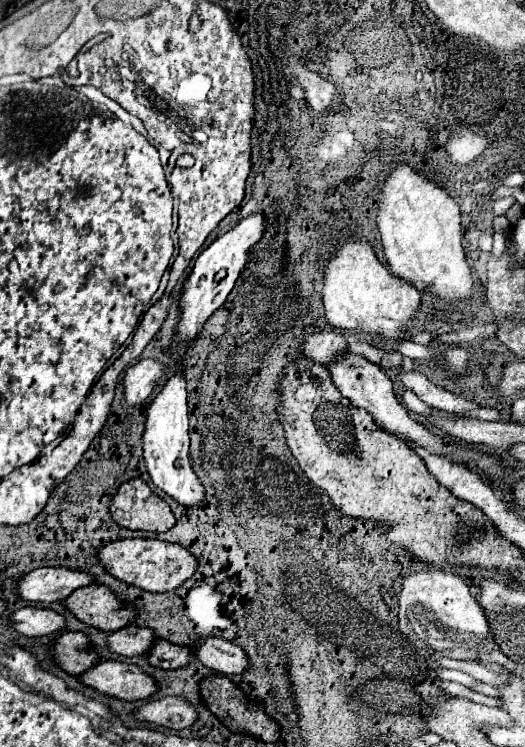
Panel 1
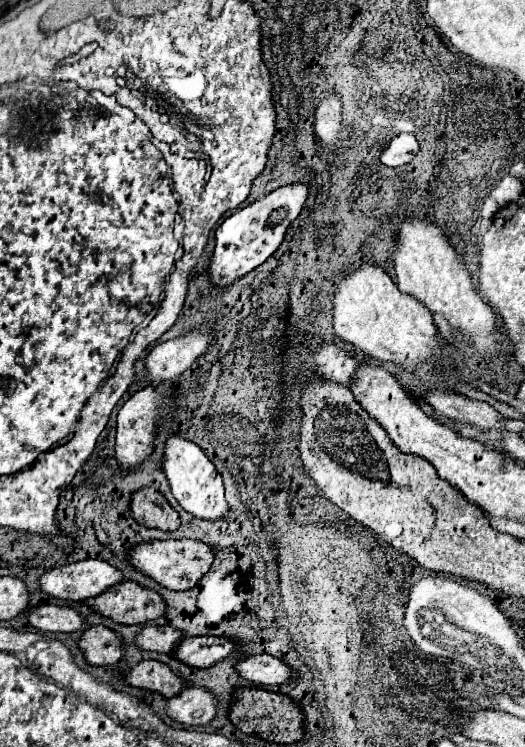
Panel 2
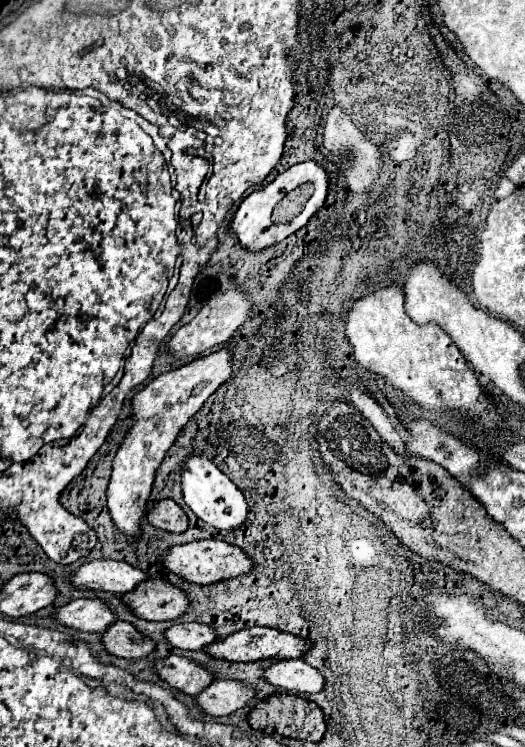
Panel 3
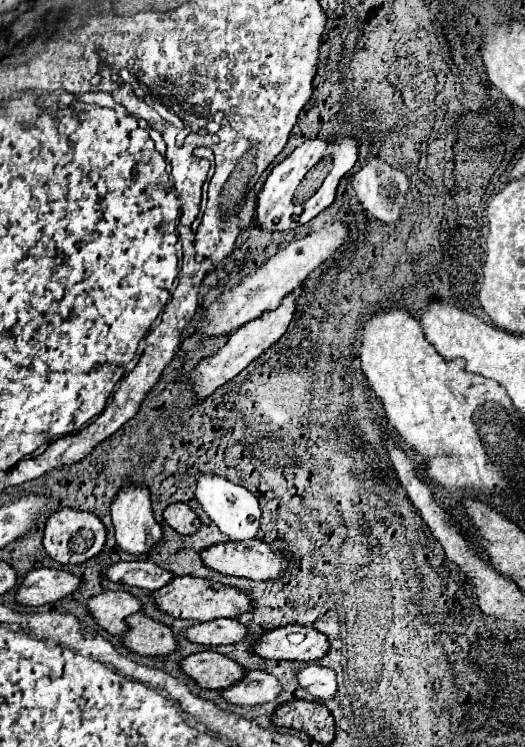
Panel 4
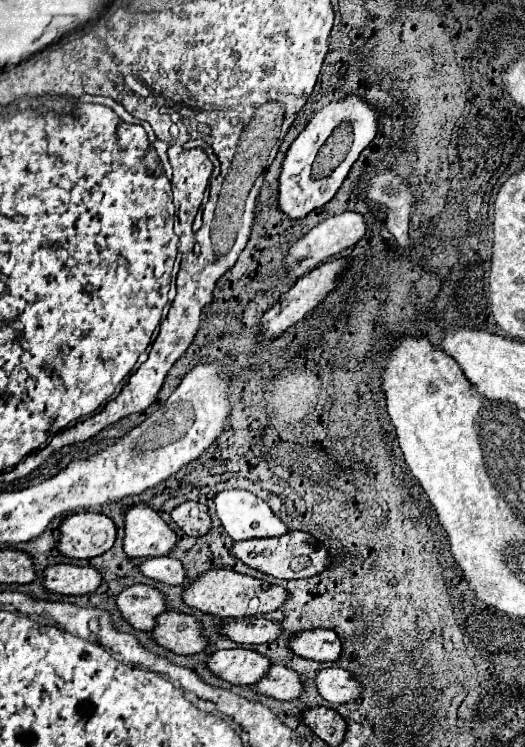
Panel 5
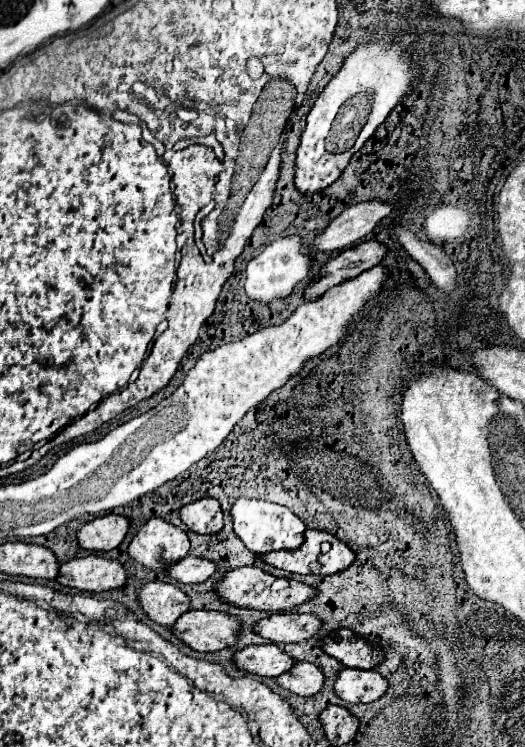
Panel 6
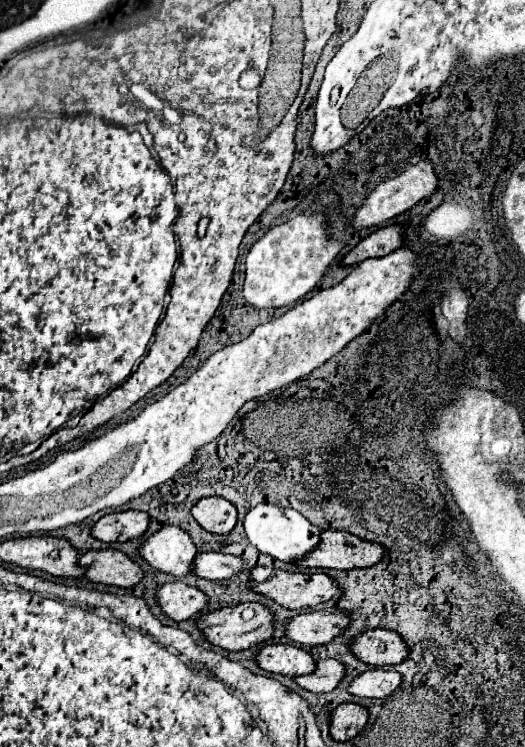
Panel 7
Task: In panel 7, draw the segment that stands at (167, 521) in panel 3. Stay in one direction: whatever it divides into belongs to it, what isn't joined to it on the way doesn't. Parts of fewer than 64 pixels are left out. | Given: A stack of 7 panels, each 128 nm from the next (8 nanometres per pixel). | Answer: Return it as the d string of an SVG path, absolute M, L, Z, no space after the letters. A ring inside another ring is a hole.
M218 496L198 500L192 506L190 514L206 532L212 534L228 534L236 524L236 508Z

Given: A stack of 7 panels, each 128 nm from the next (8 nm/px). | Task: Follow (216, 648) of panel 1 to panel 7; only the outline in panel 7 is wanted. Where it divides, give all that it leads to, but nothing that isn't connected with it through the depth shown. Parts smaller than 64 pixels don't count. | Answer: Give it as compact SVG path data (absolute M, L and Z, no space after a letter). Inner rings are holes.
M374 668L358 674L350 682L348 692L360 698L386 698L400 686L400 682L402 682L402 676L396 674L394 670Z

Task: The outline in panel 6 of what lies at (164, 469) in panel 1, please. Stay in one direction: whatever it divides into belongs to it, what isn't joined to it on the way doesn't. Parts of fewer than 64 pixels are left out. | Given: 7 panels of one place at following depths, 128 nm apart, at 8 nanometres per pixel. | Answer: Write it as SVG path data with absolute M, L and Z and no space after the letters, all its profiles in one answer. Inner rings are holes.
M238 498L230 508L230 516L234 520L234 532L244 542L244 546L256 554L272 552L272 550L294 550L304 542L304 522L294 516L288 508L280 504L272 504L266 500L248 500Z

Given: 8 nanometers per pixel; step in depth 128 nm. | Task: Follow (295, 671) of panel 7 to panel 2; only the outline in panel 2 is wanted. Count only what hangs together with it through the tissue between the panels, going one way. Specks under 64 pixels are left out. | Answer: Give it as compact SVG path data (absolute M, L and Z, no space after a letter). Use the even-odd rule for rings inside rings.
M144 660L124 674L124 682L134 688L158 692L164 698L176 696L184 688L182 680L164 664L156 660Z

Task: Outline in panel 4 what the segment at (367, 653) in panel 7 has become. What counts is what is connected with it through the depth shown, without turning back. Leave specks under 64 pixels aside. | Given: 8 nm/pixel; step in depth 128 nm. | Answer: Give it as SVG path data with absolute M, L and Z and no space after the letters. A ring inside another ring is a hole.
M280 626L262 634L252 652L268 660L314 662L328 652L328 638L314 628Z

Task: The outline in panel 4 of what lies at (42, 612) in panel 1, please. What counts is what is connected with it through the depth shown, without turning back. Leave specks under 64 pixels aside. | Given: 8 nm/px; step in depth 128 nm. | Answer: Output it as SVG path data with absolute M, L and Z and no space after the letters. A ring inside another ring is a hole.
M122 590L102 592L88 600L88 614L94 618L98 626L102 626L108 634L122 634L128 630L126 616L140 612L140 602Z

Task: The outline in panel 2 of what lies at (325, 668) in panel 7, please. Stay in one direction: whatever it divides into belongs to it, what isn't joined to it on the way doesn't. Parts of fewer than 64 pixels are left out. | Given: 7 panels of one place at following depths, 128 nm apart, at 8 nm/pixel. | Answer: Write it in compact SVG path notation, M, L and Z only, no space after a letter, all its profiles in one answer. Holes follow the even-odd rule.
M186 688L166 702L166 714L184 726L202 726L216 716L214 696L206 688Z

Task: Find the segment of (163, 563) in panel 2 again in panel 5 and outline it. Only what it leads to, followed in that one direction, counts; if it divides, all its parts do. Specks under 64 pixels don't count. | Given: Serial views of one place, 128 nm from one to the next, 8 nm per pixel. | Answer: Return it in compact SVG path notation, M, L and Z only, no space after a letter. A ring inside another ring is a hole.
M288 532L288 534L272 538L272 540L252 538L252 540L234 542L230 548L230 554L234 558L238 558L240 562L244 562L246 566L250 566L258 572L264 572L268 576L282 578L282 580L308 578L308 576L314 576L316 572L322 572L326 568L326 564L330 564L326 548L320 546L318 542L314 542L314 538L304 532Z

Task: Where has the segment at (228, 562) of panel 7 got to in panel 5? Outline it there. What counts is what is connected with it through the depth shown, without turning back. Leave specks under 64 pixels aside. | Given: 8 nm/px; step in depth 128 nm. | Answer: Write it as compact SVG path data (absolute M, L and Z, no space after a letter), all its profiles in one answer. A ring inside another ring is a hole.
M168 556L162 558L148 558L144 560L138 570L152 580L158 580L162 584L172 584L178 586L184 582L184 568L180 568L180 560L172 560Z

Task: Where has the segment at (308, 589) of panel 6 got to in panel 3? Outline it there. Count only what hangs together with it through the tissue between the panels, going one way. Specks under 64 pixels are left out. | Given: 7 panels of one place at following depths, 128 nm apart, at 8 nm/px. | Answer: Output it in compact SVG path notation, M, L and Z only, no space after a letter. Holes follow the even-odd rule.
M142 580L136 584L136 588L128 594L122 596L122 602L138 616L144 620L174 620L188 608L188 600L184 600L184 592L180 592L176 586L164 582L164 580Z

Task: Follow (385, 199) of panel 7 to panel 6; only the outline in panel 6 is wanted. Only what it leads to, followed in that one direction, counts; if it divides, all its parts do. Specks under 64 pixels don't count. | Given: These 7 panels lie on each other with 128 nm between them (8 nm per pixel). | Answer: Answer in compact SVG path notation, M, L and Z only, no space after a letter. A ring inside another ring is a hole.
M368 200L346 208L340 216L336 216L312 242L310 252L336 252L352 246L366 234L374 230L374 226L394 210L392 204L380 200Z

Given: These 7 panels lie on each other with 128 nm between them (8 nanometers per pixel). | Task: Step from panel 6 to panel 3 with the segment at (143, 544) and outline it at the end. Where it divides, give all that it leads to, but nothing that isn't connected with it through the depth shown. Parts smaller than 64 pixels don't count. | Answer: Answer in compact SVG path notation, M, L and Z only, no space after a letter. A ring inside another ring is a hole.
M232 348L218 350L214 354L208 354L204 358L198 358L190 362L188 366L182 366L178 370L160 374L154 378L148 386L144 386L140 392L132 398L132 428L126 432L112 464L112 478L108 486L108 508L110 516L116 522L116 526L128 534L134 536L140 532L140 520L146 516L146 500L150 496L154 474L166 454L166 450L176 440L178 432L184 428L184 424L194 416L206 398L230 378L230 358Z

